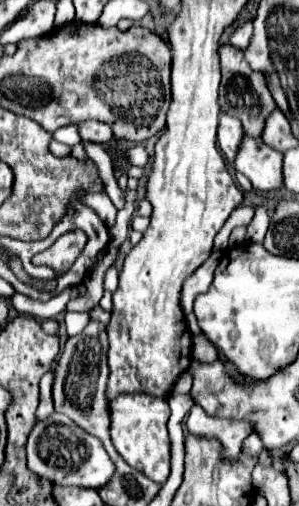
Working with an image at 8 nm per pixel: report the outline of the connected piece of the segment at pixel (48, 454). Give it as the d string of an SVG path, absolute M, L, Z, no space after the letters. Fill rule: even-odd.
M53 412L45 420L37 420L27 440L27 468L41 478L47 478L59 486L101 488L113 476L113 462L97 438L85 434L75 422L69 422L65 414Z

